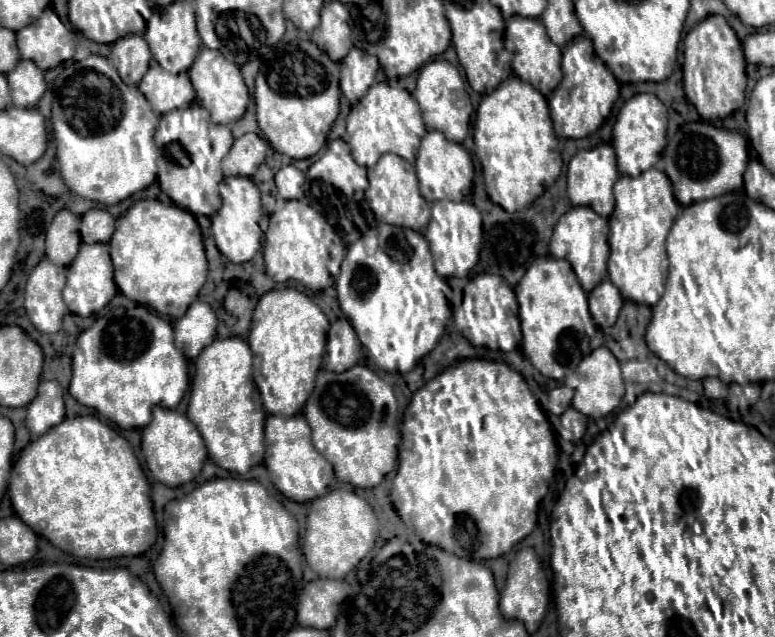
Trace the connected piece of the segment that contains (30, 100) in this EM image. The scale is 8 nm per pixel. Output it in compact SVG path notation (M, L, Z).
M22 59L18 63L18 67L6 75L6 79L8 79L8 85L10 85L14 105L22 107L22 109L36 107L36 103L40 101L40 97L46 91L44 71L38 69L34 65L34 61Z

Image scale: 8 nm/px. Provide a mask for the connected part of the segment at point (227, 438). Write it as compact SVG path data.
M228 337L228 339L214 339L204 351L202 357L196 361L196 375L190 391L188 403L188 419L198 427L202 433L210 459L232 473L248 473L250 467L262 463L264 459L264 421L266 411L262 407L260 391L254 385L254 353L250 353L248 337Z

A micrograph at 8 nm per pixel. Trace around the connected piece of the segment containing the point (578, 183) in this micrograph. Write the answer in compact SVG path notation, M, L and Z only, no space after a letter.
M598 145L588 151L578 151L568 163L568 197L572 205L586 205L592 207L600 217L608 219L614 209L614 195L612 187L618 179L616 157L612 145Z

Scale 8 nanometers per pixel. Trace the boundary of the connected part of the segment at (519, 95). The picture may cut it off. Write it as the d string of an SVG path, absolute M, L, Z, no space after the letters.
M512 75L498 89L488 93L476 111L474 121L476 157L484 169L486 191L494 203L508 213L528 207L550 185L554 185L560 167L560 141L554 135L548 103L538 89Z

